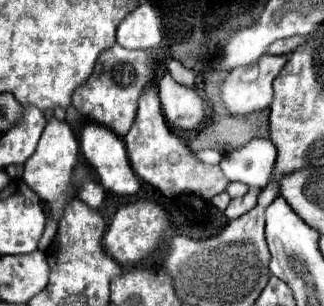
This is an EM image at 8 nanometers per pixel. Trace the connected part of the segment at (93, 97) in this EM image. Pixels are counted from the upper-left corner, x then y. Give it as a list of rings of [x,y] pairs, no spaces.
[[[118,44],[104,50],[96,62],[90,78],[74,90],[72,106],[92,122],[110,128],[114,134],[124,138],[136,120],[136,106],[142,90],[156,78],[156,66],[148,50],[126,50]]]

